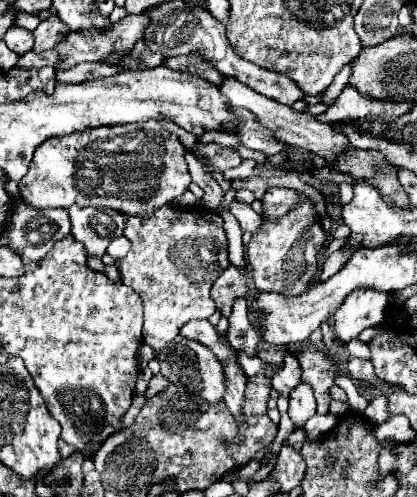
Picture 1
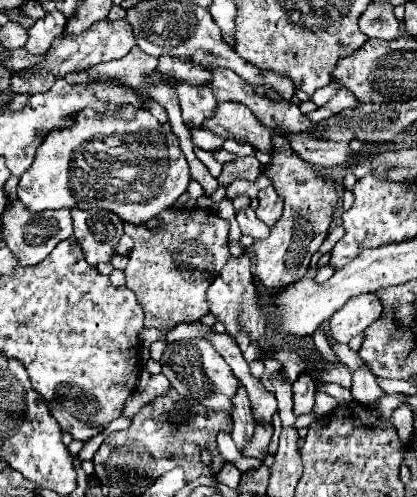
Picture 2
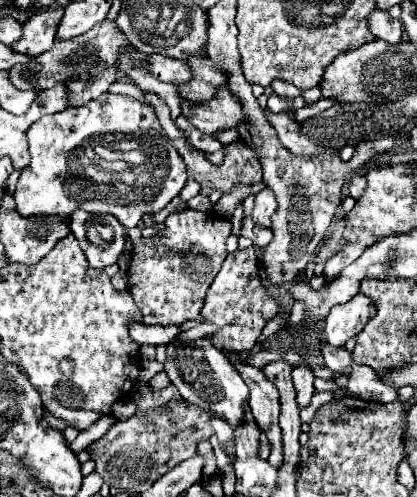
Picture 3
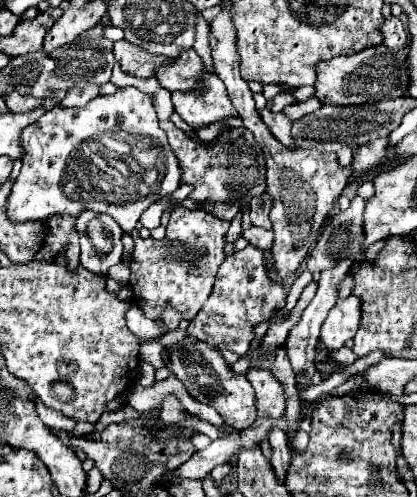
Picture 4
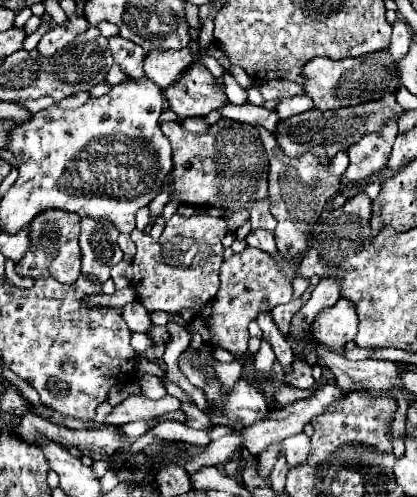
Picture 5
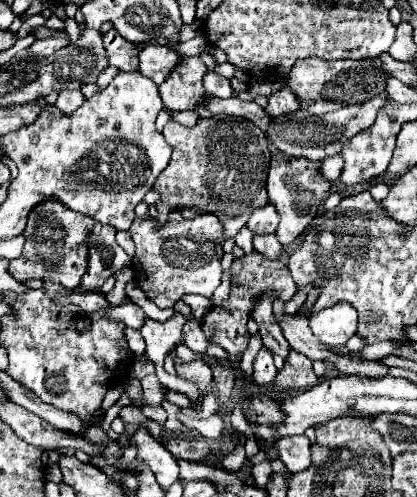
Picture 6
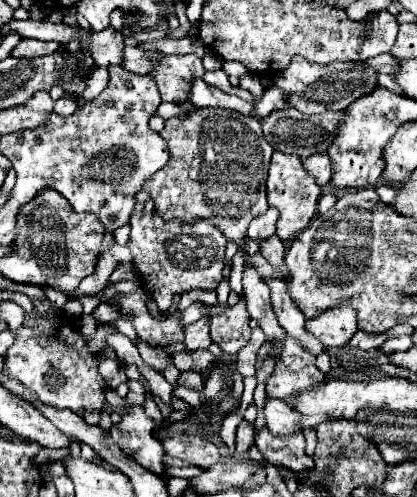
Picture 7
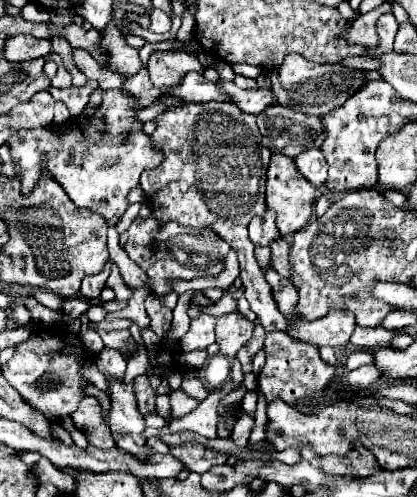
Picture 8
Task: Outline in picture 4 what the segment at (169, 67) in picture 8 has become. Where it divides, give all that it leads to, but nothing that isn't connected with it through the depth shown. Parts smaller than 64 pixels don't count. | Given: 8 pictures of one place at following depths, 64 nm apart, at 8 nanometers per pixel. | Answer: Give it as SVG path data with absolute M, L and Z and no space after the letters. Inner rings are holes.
M206 74L202 84L204 84L202 94L198 92L172 94L174 110L182 116L186 124L190 124L192 128L204 128L214 122L220 122L222 118L238 116L236 108L228 98L226 86L220 82L216 74Z

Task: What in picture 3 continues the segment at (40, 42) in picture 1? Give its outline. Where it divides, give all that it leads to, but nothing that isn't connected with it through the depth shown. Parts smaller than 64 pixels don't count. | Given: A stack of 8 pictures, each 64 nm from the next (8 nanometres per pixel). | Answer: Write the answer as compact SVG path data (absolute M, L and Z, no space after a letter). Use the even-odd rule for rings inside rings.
M60 7L34 14L28 22L22 24L22 40L12 44L12 48L28 56L40 56L42 52L48 52L54 44L56 28L62 20L62 14L64 9Z

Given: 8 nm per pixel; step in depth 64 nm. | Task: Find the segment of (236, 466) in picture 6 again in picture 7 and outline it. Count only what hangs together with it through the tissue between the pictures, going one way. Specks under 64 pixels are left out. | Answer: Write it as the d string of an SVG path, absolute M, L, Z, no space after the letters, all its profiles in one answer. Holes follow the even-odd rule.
M240 422L238 432L236 432L236 449L248 450L250 444L254 442L254 430L248 422Z

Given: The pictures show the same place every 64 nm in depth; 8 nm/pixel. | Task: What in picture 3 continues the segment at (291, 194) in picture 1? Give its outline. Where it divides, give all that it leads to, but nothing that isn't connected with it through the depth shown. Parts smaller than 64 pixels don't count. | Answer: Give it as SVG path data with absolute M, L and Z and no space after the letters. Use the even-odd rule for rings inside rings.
M264 188L262 192L256 194L256 204L254 204L252 218L254 218L258 224L270 228L270 216L276 212L276 208L278 208L278 202L276 202L276 198L274 198L274 192L272 192L270 188Z

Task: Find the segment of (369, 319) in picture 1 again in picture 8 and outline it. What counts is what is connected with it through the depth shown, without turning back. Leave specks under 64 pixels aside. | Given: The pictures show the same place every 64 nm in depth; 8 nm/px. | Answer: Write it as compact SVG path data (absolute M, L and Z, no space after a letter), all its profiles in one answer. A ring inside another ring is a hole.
M330 310L318 320L298 320L286 332L298 340L304 340L312 346L344 346L348 344L356 328L354 314L350 310Z

